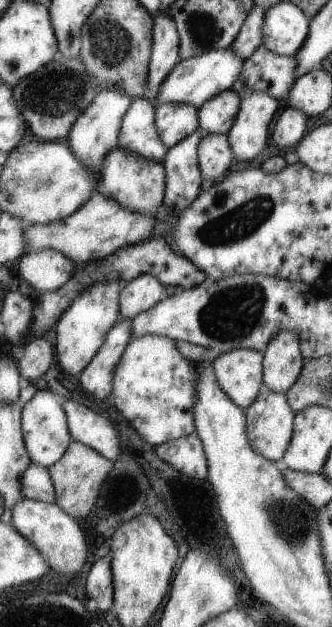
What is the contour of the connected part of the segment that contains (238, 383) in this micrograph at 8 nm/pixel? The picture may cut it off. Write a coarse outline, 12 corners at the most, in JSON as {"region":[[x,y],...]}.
{"region":[[239,348],[212,361],[221,391],[241,409],[262,385],[261,352]]}

